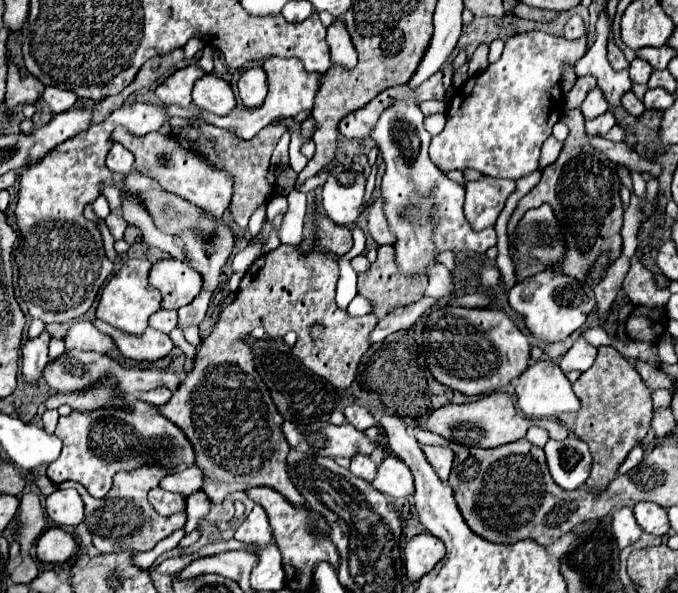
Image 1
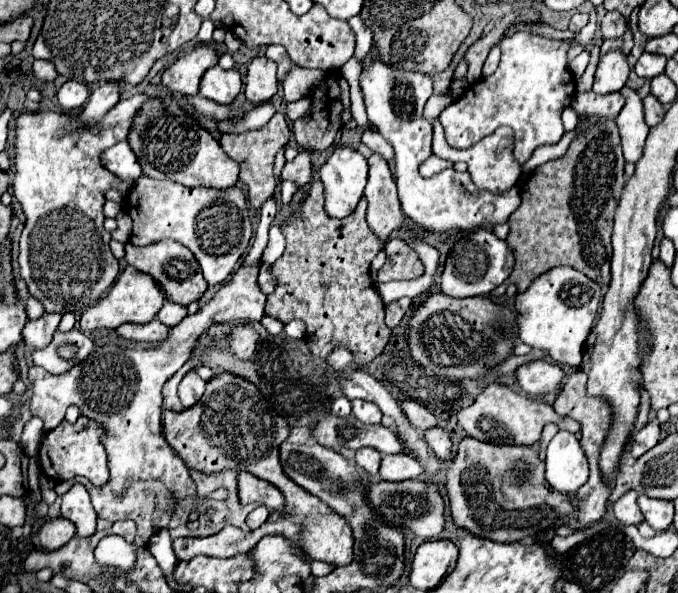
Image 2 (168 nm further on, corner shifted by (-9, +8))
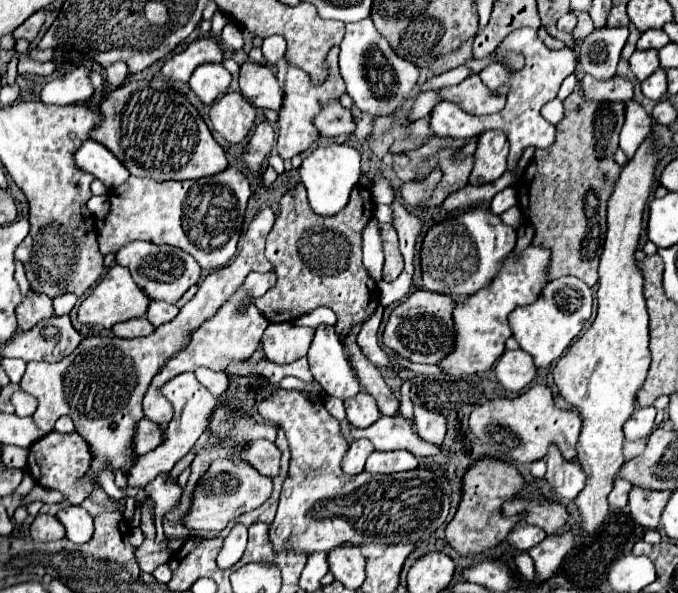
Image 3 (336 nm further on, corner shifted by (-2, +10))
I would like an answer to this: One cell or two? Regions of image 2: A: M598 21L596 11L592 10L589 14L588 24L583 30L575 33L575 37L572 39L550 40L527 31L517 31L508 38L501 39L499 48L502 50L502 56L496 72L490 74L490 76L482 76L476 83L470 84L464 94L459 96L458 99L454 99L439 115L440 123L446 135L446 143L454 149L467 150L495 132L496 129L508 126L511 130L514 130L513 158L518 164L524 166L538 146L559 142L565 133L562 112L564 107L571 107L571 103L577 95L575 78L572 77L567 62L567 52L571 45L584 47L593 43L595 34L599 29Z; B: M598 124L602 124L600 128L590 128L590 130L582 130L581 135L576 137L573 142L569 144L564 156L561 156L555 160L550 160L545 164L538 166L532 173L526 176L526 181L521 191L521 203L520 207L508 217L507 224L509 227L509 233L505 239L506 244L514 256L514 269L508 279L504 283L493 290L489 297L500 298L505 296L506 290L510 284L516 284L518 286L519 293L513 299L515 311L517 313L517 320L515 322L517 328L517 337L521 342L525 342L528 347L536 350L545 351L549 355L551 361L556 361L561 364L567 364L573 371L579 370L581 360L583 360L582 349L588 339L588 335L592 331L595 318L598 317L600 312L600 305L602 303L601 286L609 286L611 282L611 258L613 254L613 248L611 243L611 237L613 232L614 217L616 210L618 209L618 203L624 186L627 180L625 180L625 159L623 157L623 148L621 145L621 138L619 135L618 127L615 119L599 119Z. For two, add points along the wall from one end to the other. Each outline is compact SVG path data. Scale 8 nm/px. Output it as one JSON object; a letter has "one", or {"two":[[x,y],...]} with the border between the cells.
{"A":"one","B":{"two":[[600,286],[581,271],[562,265],[544,271],[519,292]]}}

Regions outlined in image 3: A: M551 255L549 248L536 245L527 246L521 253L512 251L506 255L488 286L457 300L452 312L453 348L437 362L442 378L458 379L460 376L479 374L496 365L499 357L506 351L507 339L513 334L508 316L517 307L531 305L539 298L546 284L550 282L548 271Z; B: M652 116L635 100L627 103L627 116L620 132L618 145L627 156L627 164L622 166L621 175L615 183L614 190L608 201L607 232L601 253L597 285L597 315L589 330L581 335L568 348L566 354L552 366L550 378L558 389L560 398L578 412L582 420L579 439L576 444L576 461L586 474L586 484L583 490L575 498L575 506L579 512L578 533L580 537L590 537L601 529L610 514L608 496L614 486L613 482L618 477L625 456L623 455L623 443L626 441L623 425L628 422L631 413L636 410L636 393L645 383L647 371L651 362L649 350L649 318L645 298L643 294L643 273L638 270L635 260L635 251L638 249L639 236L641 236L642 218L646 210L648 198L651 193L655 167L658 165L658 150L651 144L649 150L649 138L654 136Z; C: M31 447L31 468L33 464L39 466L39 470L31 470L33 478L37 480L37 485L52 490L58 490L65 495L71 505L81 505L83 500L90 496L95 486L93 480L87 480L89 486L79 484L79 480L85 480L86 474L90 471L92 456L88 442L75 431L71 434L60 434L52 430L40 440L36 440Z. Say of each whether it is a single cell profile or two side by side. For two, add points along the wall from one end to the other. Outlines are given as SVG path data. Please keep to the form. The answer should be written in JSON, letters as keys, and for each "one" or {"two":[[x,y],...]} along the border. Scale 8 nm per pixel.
{"A":"one","B":{"two":[[647,141],[636,150],[628,160]]},"C":"one"}

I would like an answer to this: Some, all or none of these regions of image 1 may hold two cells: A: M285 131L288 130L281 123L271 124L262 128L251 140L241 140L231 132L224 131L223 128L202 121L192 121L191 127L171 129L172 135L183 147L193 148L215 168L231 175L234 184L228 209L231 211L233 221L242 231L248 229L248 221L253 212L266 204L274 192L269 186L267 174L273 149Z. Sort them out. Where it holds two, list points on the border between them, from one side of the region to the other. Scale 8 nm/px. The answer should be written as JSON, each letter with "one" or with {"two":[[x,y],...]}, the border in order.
{"A":"one"}

